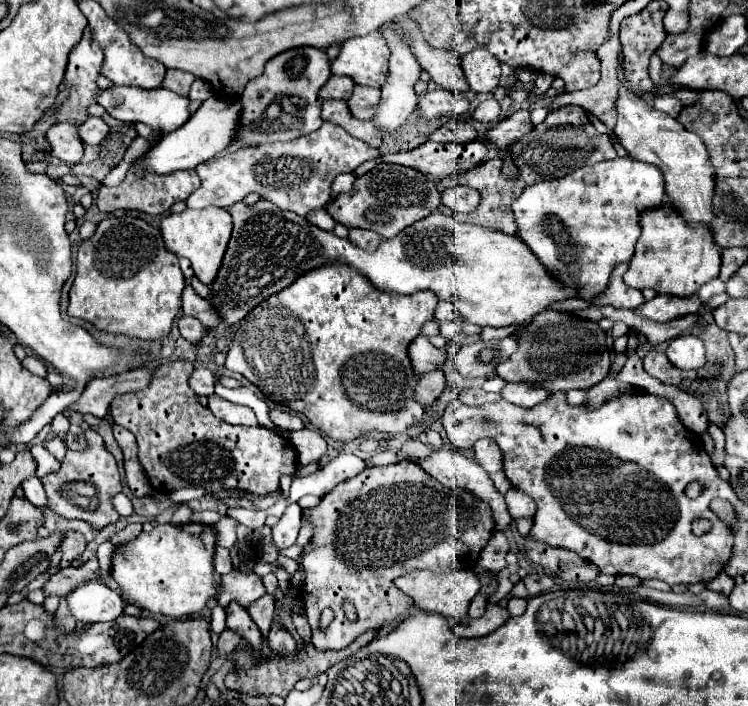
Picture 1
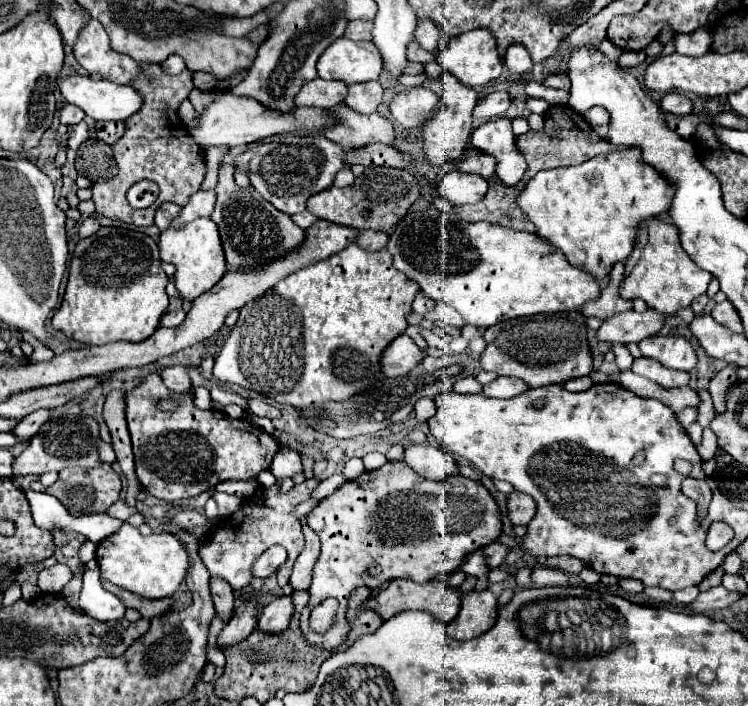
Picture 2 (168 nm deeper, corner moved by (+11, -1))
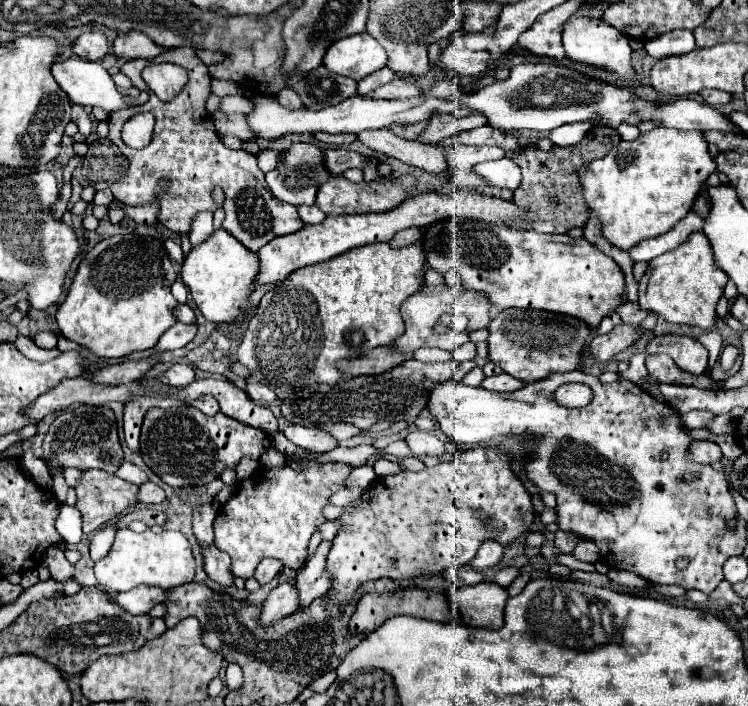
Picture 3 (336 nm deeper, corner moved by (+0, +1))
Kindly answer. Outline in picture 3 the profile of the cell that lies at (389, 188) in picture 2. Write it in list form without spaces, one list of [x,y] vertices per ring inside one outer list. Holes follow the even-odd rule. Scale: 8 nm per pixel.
[[[392,174],[374,182],[358,182],[358,184],[348,182],[342,176],[334,176],[328,184],[322,184],[320,192],[316,194],[316,206],[320,206],[324,214],[368,214],[368,212],[378,214],[398,208],[414,188],[416,188],[416,176],[412,174],[402,174],[402,176]]]

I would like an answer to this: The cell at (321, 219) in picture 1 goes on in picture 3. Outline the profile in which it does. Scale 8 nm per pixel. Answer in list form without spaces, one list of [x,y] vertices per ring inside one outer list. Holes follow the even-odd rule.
[[[300,206],[298,208],[298,214],[300,214],[300,218],[306,222],[306,224],[320,224],[324,218],[326,218],[326,214],[318,208],[318,206]]]

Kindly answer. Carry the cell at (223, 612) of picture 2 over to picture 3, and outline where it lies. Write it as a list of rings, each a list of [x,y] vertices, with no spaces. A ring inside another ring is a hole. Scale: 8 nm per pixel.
[[[216,546],[208,548],[204,554],[204,570],[210,580],[218,582],[220,586],[234,586],[234,576],[230,570],[230,556],[224,556]]]

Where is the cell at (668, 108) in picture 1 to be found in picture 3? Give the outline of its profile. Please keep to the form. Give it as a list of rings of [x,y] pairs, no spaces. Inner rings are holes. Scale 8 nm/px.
[[[704,90],[704,92],[700,92],[700,96],[702,96],[702,100],[704,100],[708,106],[712,106],[712,108],[724,106],[724,104],[728,104],[730,98],[732,98],[728,92],[720,92],[720,90]]]

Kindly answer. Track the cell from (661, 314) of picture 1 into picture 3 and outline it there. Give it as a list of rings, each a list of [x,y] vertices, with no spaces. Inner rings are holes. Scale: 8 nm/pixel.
[[[618,324],[612,332],[604,336],[594,336],[588,344],[588,350],[602,362],[612,360],[616,354],[632,346],[640,336],[644,334],[644,328],[640,324]]]

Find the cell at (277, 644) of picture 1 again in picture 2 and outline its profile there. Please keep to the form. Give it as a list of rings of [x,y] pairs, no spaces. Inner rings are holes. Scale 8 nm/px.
[[[279,596],[273,602],[269,602],[259,618],[257,628],[263,632],[273,632],[273,634],[281,634],[283,630],[287,630],[289,620],[293,616],[293,600],[291,596]]]

